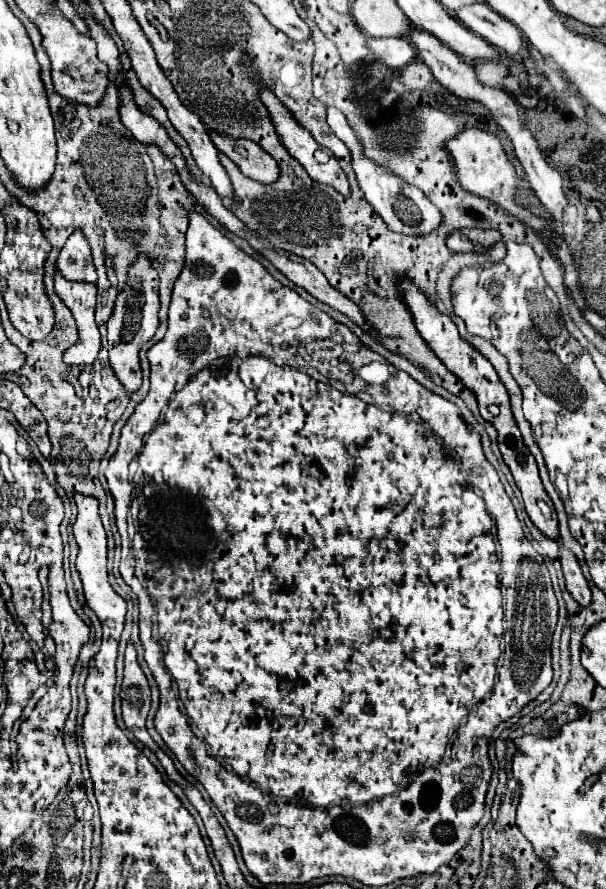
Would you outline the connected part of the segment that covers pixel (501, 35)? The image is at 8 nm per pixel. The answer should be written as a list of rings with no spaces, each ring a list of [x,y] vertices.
[[[473,3],[467,7],[459,7],[455,11],[455,17],[473,33],[483,37],[487,43],[491,43],[495,49],[515,55],[523,47],[523,39],[519,29],[495,13],[487,3]]]

